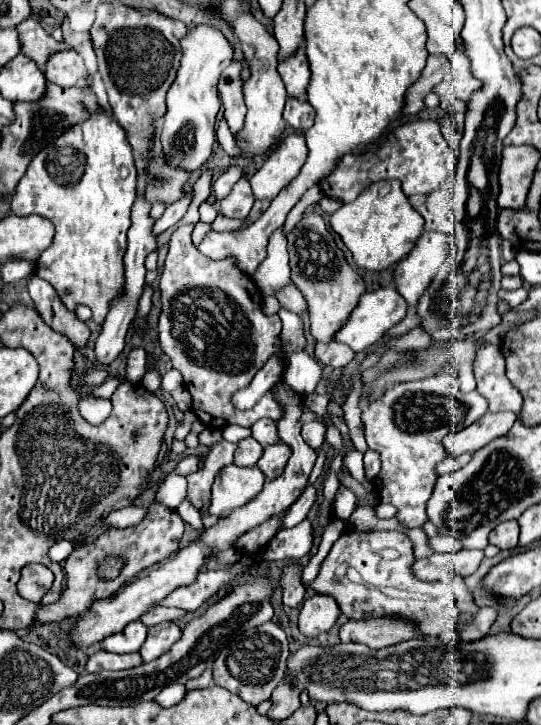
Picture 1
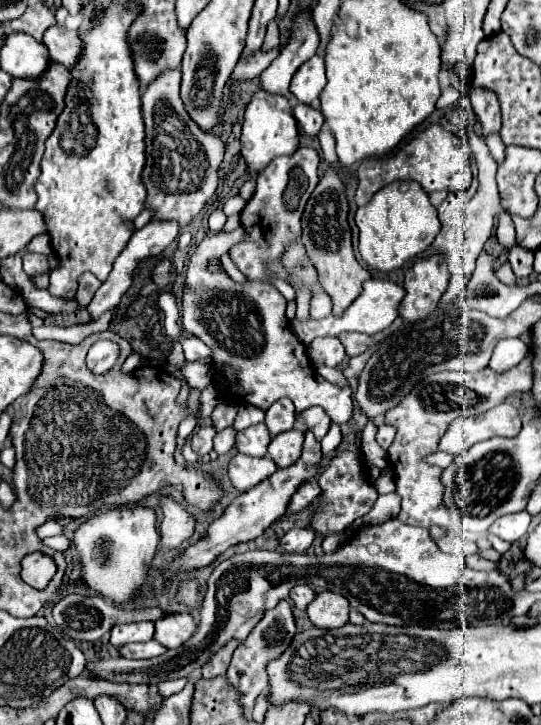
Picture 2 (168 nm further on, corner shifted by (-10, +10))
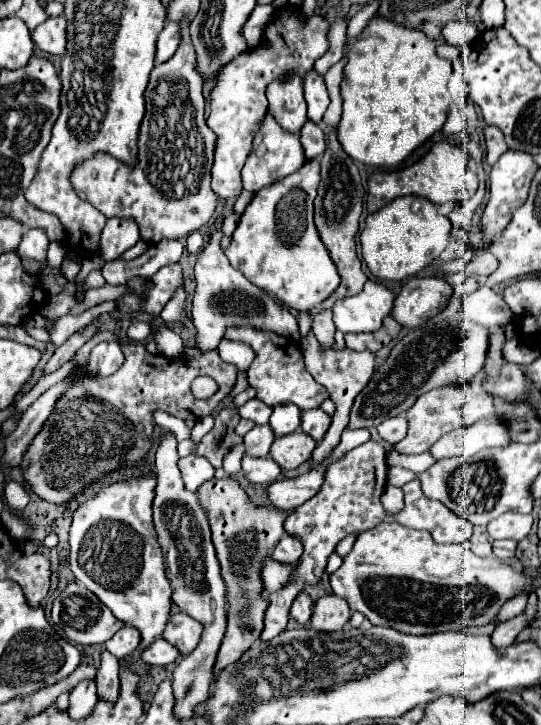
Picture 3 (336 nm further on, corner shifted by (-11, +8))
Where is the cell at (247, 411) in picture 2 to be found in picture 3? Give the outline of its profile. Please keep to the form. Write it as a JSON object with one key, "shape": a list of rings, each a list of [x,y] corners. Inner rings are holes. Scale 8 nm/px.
{"shape":[[[251,398],[239,408],[239,414],[241,414],[241,418],[253,420],[255,424],[267,424],[271,416],[271,408],[267,404],[263,404],[261,400]]]}

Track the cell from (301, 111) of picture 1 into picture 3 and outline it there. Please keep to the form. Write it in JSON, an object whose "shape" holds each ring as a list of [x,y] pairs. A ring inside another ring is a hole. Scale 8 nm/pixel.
{"shape":[[[307,120],[299,136],[301,136],[301,144],[303,144],[307,160],[323,156],[327,144],[325,144],[325,132],[321,130],[321,126],[317,126],[311,120]]]}

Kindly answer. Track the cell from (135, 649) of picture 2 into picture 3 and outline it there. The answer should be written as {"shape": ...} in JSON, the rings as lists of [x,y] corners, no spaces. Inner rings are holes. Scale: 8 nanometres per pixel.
{"shape":[[[159,638],[159,640],[155,640],[155,642],[141,654],[141,658],[143,658],[147,664],[151,664],[151,666],[169,666],[169,664],[177,662],[179,650],[177,650],[175,646],[171,646],[171,644],[167,644],[167,640]]]}

